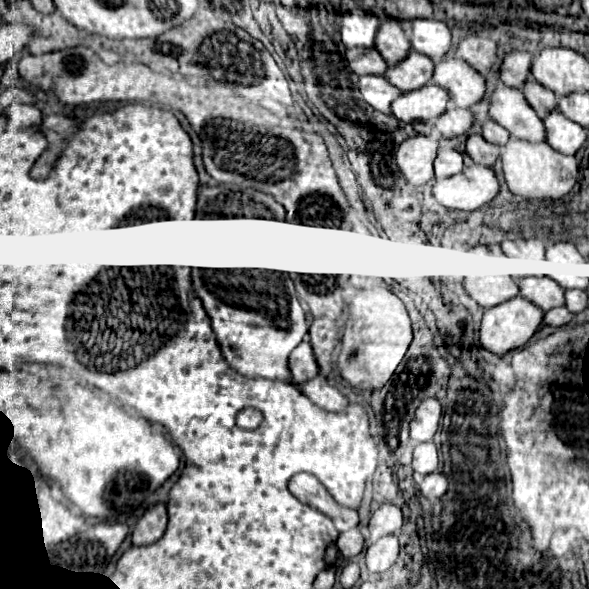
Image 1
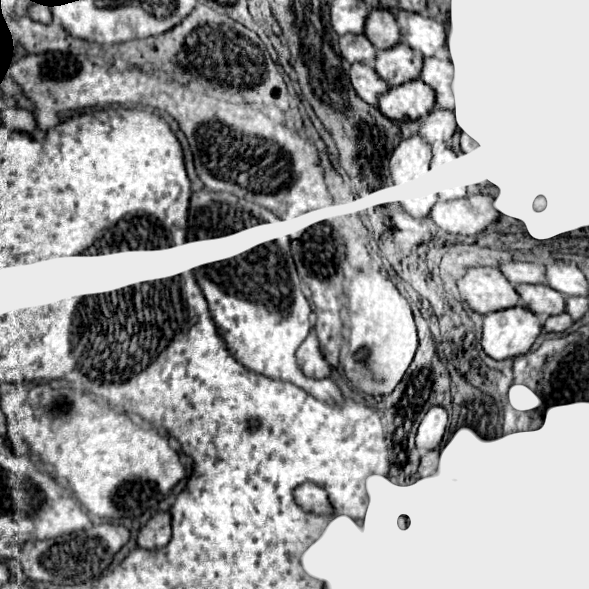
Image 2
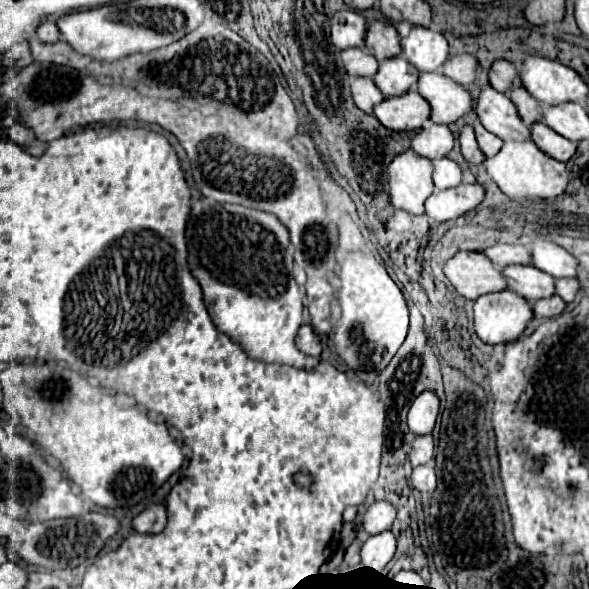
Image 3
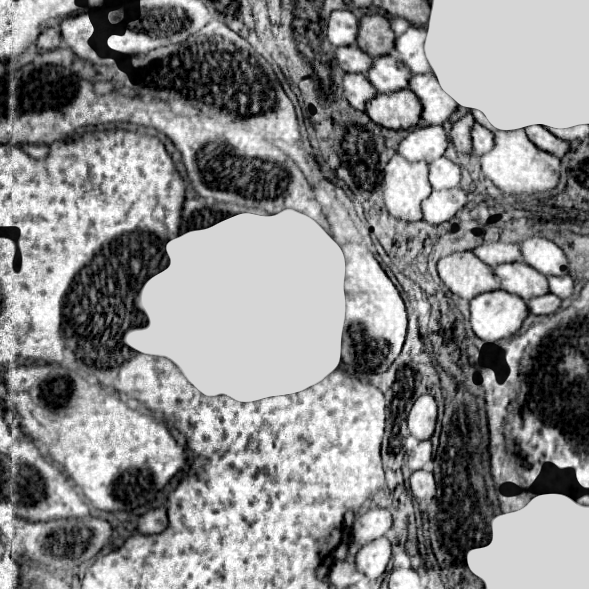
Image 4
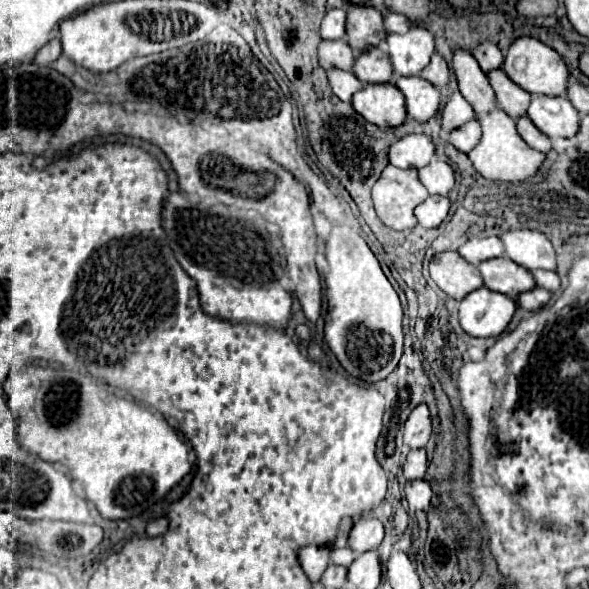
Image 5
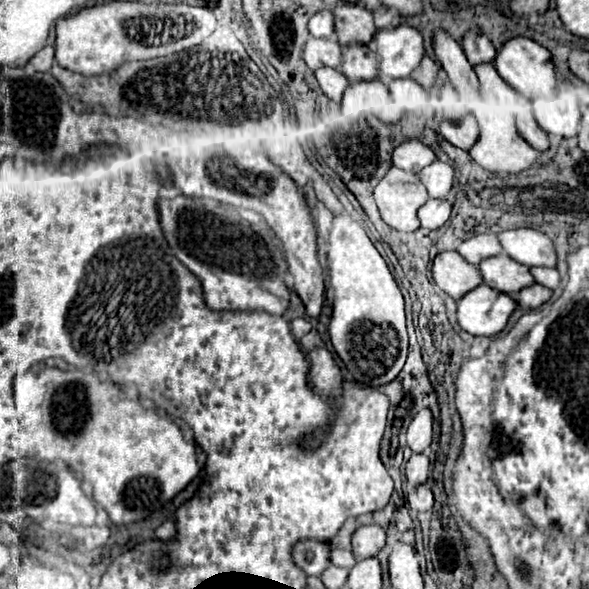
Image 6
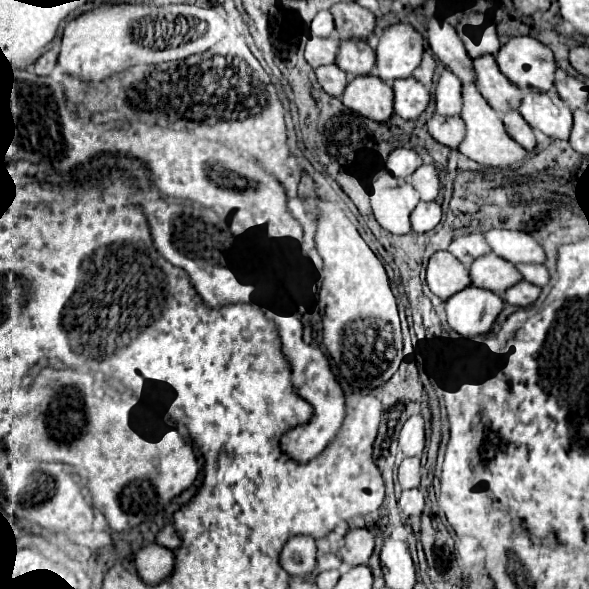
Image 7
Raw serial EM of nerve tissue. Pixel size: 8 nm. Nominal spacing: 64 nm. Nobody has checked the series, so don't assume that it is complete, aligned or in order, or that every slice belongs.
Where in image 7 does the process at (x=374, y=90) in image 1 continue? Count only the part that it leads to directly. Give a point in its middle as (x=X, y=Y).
(x=332, y=80)

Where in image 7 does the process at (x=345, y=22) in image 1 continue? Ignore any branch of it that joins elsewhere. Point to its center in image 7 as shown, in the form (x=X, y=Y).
(x=323, y=26)

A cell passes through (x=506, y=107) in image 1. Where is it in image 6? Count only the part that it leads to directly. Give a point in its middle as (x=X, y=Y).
(x=462, y=74)

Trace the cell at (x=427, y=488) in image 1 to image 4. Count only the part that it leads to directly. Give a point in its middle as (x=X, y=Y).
(x=423, y=484)

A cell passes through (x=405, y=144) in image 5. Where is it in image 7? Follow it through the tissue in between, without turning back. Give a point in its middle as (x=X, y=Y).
(x=402, y=163)

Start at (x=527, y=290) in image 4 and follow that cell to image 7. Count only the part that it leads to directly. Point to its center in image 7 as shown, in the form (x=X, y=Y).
(x=488, y=272)

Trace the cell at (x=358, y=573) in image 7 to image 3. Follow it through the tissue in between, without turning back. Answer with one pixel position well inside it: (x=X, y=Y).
(x=376, y=553)

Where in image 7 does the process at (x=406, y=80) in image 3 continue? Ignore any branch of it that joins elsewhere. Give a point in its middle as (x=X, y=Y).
(x=355, y=57)

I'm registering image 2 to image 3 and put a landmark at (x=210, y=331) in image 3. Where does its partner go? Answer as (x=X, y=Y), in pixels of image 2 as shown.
(x=213, y=340)

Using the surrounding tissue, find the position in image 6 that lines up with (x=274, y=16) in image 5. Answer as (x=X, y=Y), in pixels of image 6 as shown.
(x=269, y=17)

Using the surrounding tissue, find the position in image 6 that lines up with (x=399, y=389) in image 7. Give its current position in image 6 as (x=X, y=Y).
(x=404, y=388)

